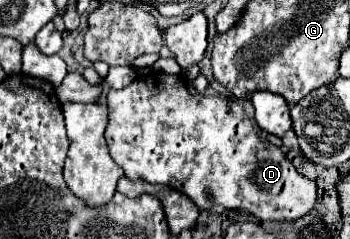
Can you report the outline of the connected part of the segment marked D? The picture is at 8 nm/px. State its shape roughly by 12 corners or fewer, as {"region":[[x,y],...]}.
{"region":[[151,72],[109,90],[129,178],[201,210],[299,220],[317,204],[247,98]]}

